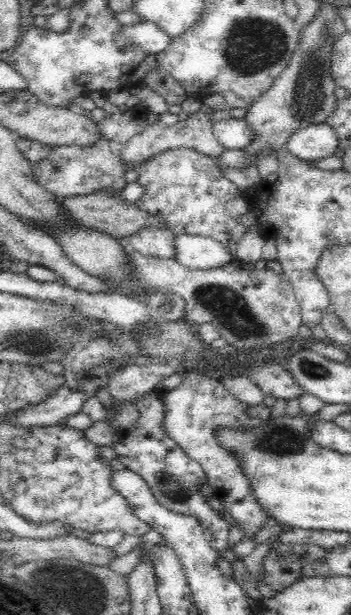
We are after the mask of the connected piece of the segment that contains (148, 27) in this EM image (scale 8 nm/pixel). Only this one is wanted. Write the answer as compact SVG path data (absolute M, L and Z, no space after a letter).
M139 21L134 24L122 26L118 32L114 32L114 41L120 47L138 47L142 53L162 52L171 36L160 30L160 27L152 22Z

